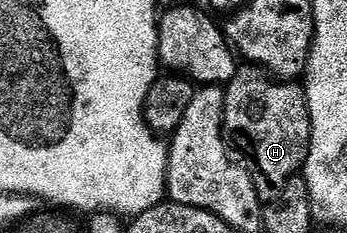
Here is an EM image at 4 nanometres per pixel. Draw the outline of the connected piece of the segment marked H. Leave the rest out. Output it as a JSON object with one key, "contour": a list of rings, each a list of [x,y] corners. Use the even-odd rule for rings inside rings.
{"contour":[[[243,66],[235,73],[235,77],[225,85],[225,114],[223,130],[230,143],[244,156],[247,173],[253,178],[255,189],[260,200],[274,202],[285,190],[285,186],[293,177],[300,175],[307,162],[311,145],[311,115],[307,105],[307,93],[295,82],[276,82],[262,67]]]}

